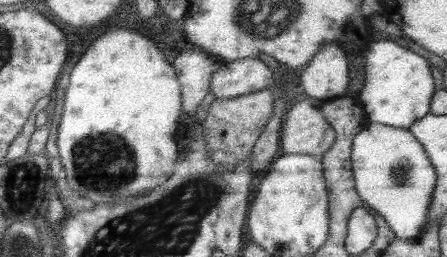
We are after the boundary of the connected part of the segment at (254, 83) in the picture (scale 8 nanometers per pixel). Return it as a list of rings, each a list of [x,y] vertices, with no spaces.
[[[242,58],[212,73],[210,92],[216,98],[234,98],[268,88],[274,82],[270,67],[260,58]]]

